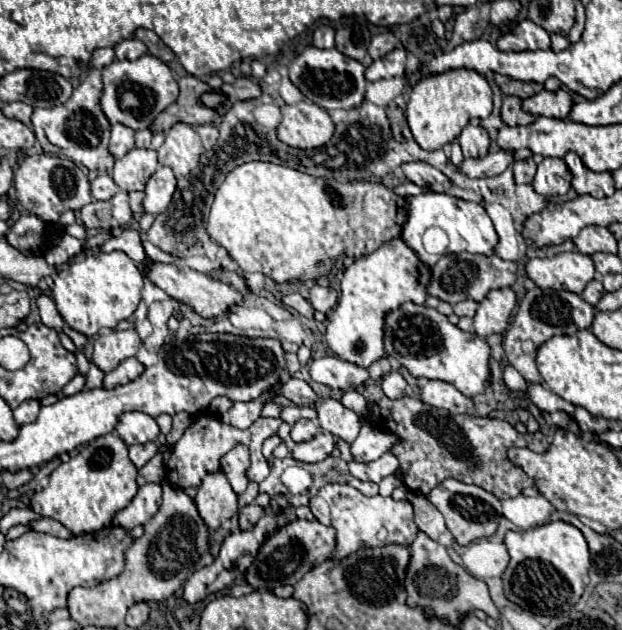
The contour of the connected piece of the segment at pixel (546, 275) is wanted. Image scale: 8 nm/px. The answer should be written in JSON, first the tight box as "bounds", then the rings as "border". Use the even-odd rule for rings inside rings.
{"bounds":[525,251,595,293],"border":[[[579,251],[529,259],[525,271],[529,279],[541,289],[567,289],[571,293],[581,293],[595,277],[591,257]]]}

